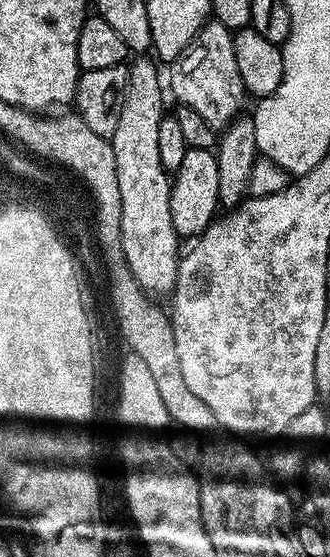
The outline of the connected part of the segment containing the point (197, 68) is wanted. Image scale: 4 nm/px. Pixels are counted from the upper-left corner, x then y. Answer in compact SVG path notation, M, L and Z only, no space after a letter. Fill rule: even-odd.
M215 20L205 22L204 27L190 40L190 44L170 64L166 82L170 94L179 105L194 108L206 124L217 132L223 131L235 118L241 117L246 99L242 84L242 72L238 72L238 59L234 56L234 34ZM169 82L169 83L168 83ZM172 85L172 90L171 86Z

